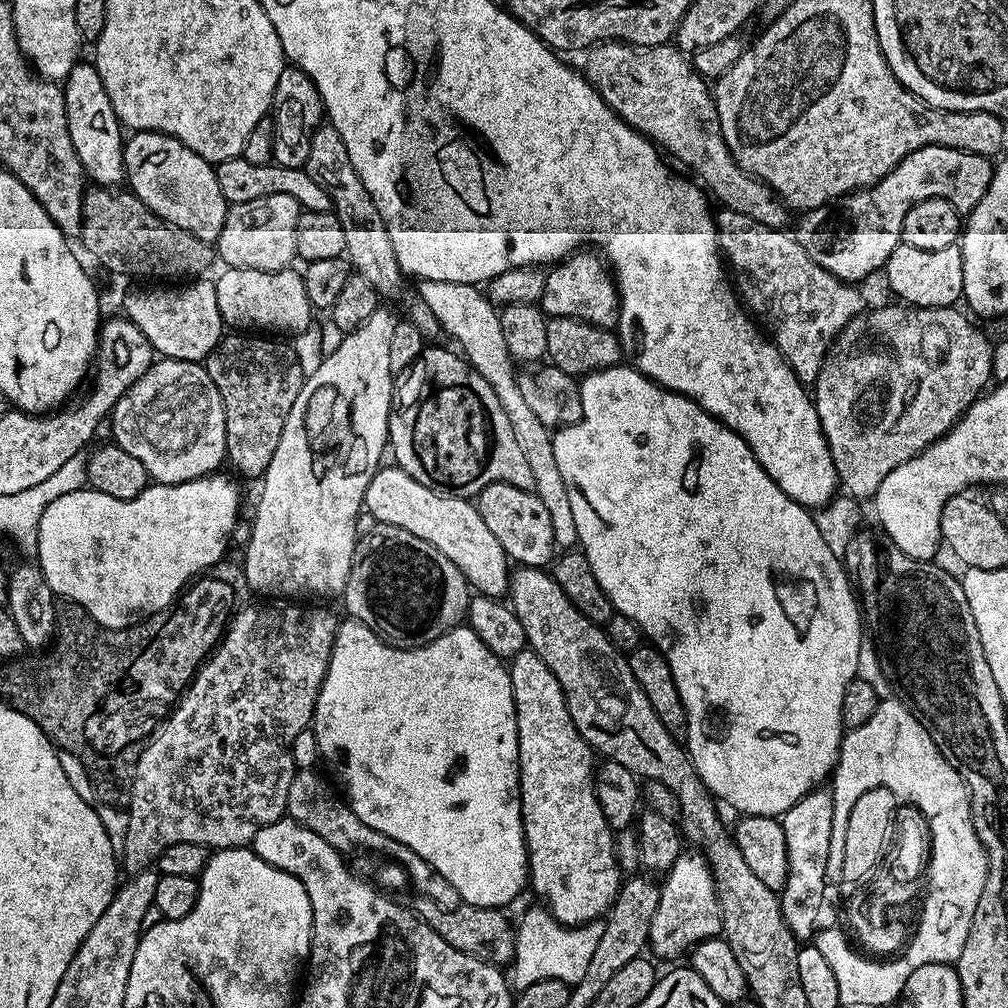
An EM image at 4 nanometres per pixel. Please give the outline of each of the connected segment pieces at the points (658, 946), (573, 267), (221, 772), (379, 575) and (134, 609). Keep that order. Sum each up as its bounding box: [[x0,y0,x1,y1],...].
[[648,854,723,960],[538,250,620,329],[122,604,338,876],[342,524,470,648],[34,475,240,628]]

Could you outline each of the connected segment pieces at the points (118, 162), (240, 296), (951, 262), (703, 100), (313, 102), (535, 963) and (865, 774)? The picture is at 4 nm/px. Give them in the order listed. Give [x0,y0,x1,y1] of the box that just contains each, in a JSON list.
[[63,62,126,186],[214,267,314,338],[882,243,962,308],[582,40,790,228],[270,66,326,168],[510,907,604,990],[827,698,982,882]]

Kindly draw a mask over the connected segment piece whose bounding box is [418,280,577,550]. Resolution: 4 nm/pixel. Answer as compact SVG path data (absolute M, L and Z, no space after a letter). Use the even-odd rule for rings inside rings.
M420 280L420 292L418 288L419 303L425 304L434 314L436 321L440 323L443 335L453 336L464 347L463 355L467 363L498 394L498 402L502 402L504 416L510 418L512 437L518 438L518 447L526 462L530 465L530 471L534 474L534 491L538 498L542 498L542 506L550 514L550 522L554 525L554 538L557 549L568 550L577 543L576 527L574 526L574 510L570 506L570 494L566 494L566 482L558 470L558 462L554 458L554 439L549 425L544 424L530 410L522 390L516 385L517 369L514 361L506 350L506 338L502 338L502 322L497 305L492 304L487 295L477 285L466 282L434 282L433 280Z

